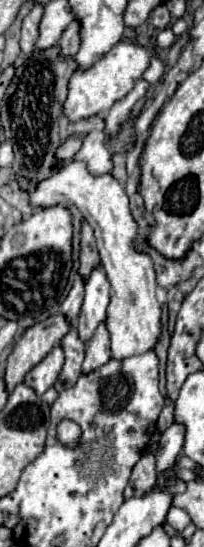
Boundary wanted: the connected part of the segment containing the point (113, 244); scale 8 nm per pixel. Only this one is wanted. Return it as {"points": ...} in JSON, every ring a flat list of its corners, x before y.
{"points":[[72,160,64,164,56,174,44,178,30,192,30,206,46,208,52,204,76,204,84,214,86,222,94,228,98,242,98,252,106,278,110,282,110,306,108,306,108,332,112,340,112,358,126,360,156,348,162,332,162,308,156,300,156,270,146,254,134,250,136,222,128,208,128,196,124,186,110,174,92,176,86,168,86,162]]}

